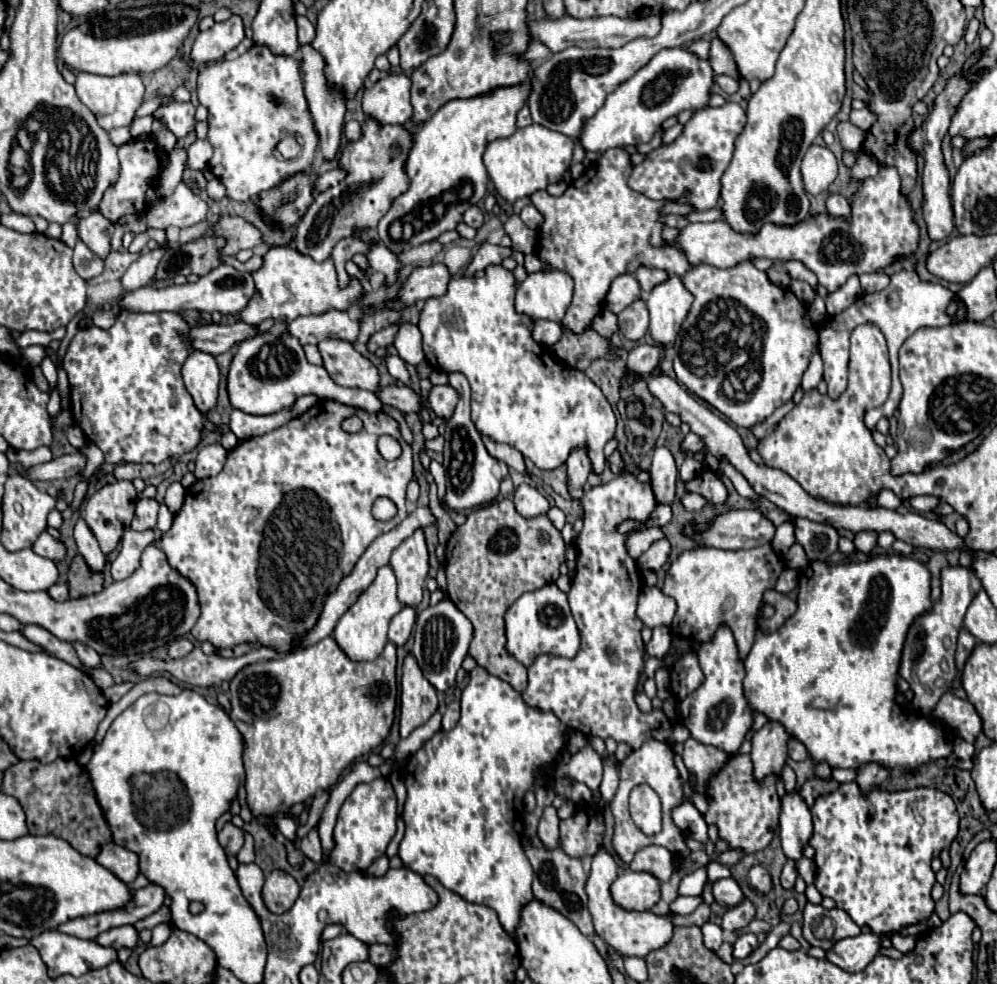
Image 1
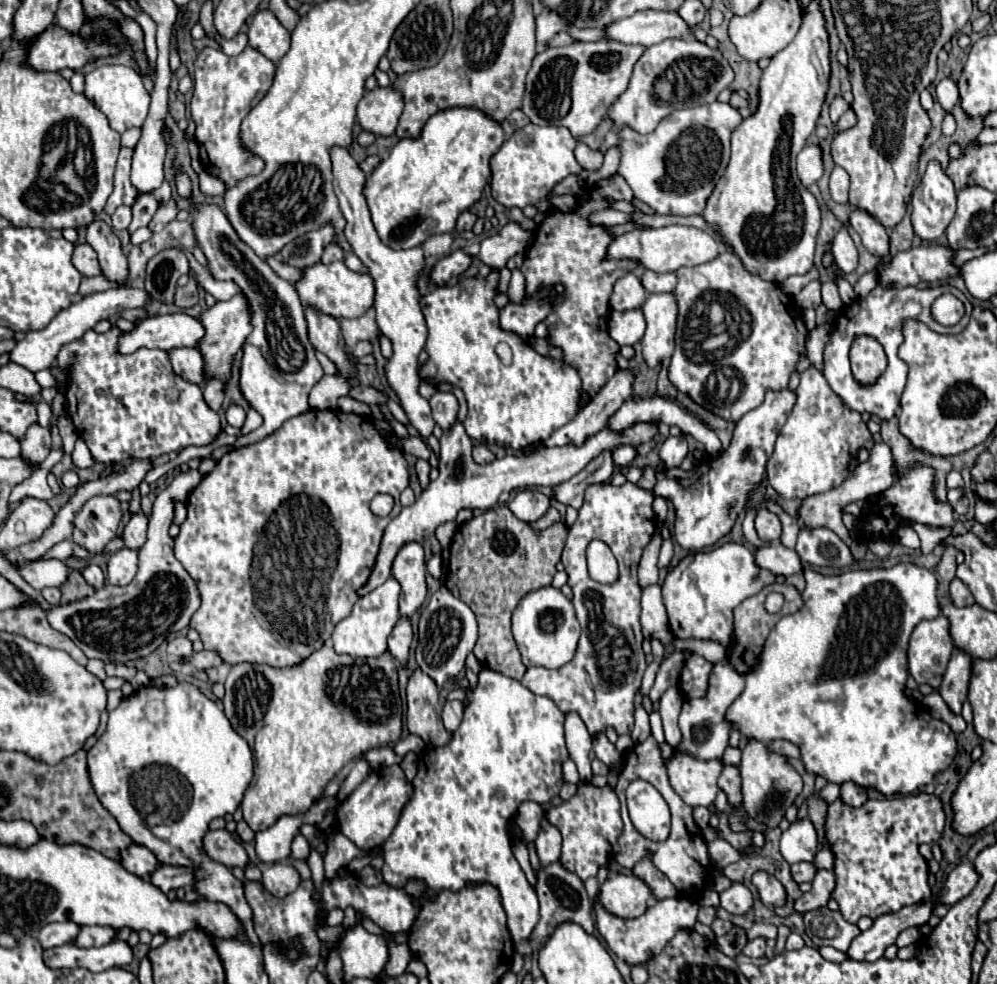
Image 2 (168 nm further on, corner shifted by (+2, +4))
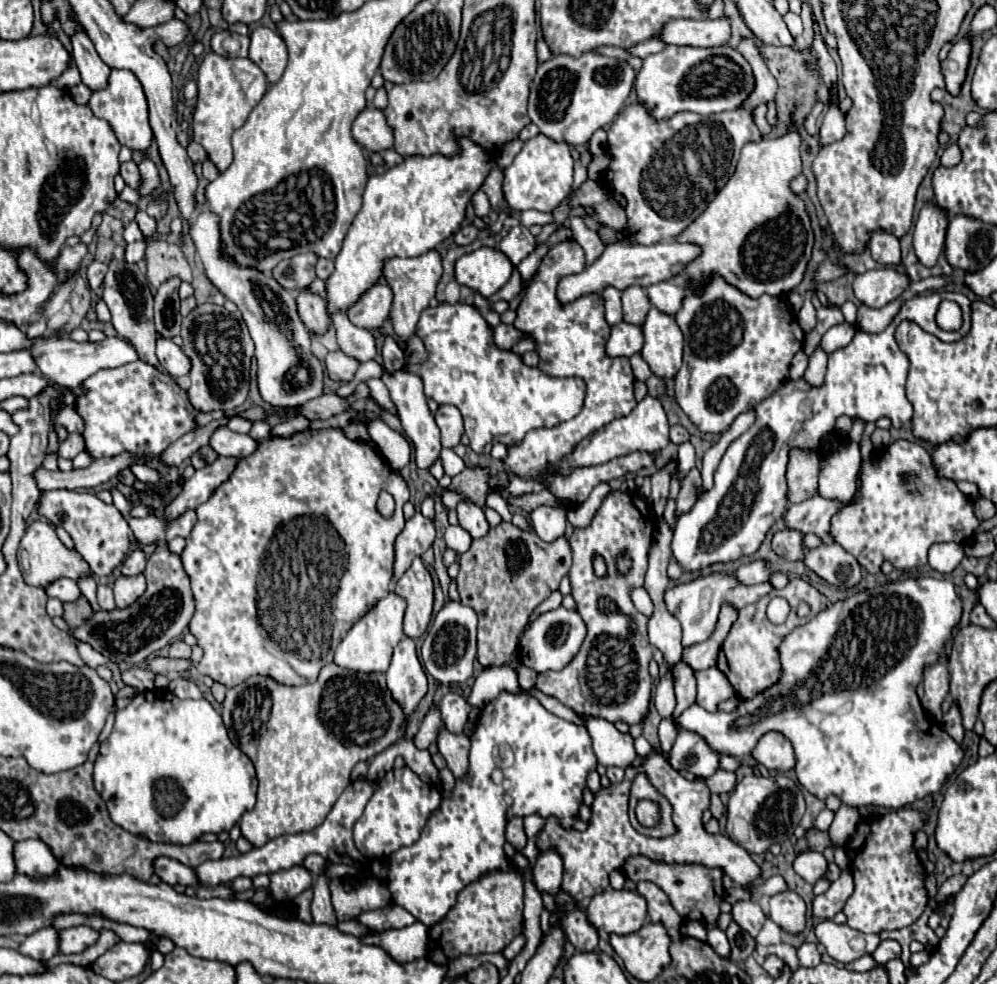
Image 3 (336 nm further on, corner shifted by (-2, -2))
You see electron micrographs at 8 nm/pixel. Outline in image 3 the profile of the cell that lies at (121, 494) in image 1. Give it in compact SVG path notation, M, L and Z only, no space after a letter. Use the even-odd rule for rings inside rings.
M52 490L42 492L40 514L44 514L54 526L62 526L74 540L76 550L88 562L94 576L108 576L130 552L132 530L122 518L116 506L102 502L92 492L74 492L74 490Z

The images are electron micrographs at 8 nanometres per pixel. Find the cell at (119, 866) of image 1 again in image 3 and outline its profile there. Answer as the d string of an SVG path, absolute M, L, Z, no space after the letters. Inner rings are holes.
M160 856L158 860L154 860L154 874L174 886L174 884L182 884L182 886L196 886L196 876L194 876L194 870L180 864L178 860L170 860L166 856Z

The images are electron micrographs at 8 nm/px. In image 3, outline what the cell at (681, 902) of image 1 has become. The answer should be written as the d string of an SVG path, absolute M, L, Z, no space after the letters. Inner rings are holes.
M772 876L768 880L754 880L748 888L746 888L752 896L774 896L778 892L786 890L786 882L782 876Z

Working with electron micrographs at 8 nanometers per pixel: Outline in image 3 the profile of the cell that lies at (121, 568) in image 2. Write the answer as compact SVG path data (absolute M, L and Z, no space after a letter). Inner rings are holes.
M142 574L138 576L118 576L114 582L114 598L118 608L130 606L142 592L146 590L146 580Z

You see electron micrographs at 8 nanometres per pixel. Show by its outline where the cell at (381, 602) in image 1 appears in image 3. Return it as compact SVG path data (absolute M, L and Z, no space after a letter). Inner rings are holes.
M390 592L350 628L346 638L336 648L334 662L342 668L358 670L358 672L386 672L394 646L404 638L404 632L402 632L404 610L406 610L406 600Z

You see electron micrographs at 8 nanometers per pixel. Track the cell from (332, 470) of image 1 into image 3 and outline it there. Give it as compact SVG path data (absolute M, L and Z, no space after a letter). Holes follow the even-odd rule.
M322 428L322 430L306 430L300 434L294 434L290 438L268 438L262 440L254 454L240 460L240 464L234 468L230 478L222 482L216 492L196 508L198 522L192 528L190 536L186 538L186 548L182 552L182 564L186 574L192 582L192 592L196 600L196 614L190 622L190 632L196 636L198 644L204 648L204 656L198 664L198 672L210 676L212 680L224 684L226 688L232 688L246 678L260 674L270 676L280 684L298 686L306 682L314 682L318 678L318 672L324 664L332 662L332 652L336 644L342 640L342 636L380 600L390 592L390 578L392 578L392 564L394 564L394 540L398 532L404 528L404 516L402 506L408 500L408 484L400 476L400 472L392 470L386 458L378 450L374 450L370 444L360 440L350 440L340 428ZM382 490L388 490L396 500L396 514L392 518L382 518L376 512L376 500Z

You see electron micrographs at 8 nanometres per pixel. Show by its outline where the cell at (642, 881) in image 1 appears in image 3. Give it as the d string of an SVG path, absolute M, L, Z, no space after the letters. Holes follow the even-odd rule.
M610 888L590 900L586 914L592 926L602 926L608 934L630 934L646 924L648 906L638 892Z

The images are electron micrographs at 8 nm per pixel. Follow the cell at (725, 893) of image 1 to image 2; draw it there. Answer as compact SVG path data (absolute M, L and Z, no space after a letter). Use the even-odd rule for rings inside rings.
M734 882L728 890L720 894L720 906L736 916L748 914L752 910L752 904L754 904L752 892L744 884L738 884L738 882Z

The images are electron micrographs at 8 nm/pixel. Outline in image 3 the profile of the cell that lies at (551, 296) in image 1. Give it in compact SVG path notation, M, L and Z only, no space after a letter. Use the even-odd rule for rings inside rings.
M498 324L494 330L494 342L498 348L512 348L522 338L522 332L518 332L518 328L510 328L510 324Z

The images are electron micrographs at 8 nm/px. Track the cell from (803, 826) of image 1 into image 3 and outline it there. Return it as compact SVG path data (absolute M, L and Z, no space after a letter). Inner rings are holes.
M800 852L794 858L794 870L800 874L808 884L814 884L826 872L826 858L820 852Z

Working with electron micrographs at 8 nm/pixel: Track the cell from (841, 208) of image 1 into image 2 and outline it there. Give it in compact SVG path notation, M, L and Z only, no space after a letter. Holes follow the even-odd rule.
M854 208L850 212L850 224L860 234L862 244L870 254L874 254L878 258L884 258L890 252L888 230L876 218L872 218L870 214Z

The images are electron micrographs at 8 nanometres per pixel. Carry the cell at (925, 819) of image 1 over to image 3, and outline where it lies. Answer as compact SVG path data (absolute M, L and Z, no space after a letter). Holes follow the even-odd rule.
M898 808L884 816L862 820L846 842L846 854L854 876L854 894L844 906L848 926L860 932L898 930L914 924L928 906L924 888L924 866L916 858L914 836L922 830L928 816L922 810Z

